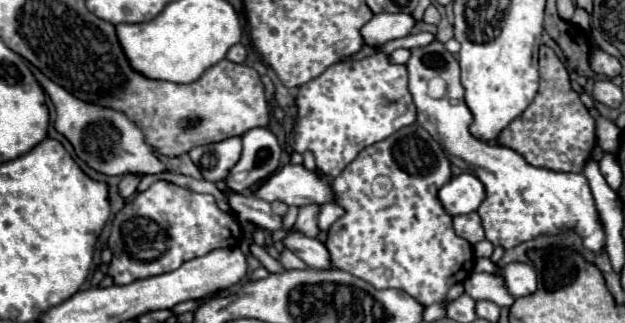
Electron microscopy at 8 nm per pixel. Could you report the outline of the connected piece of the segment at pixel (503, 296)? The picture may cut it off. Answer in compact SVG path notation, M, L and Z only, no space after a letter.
M472 273L466 281L464 281L466 293L476 299L488 299L492 303L496 303L498 307L510 307L514 305L514 297L510 295L502 275L492 275L492 273Z

